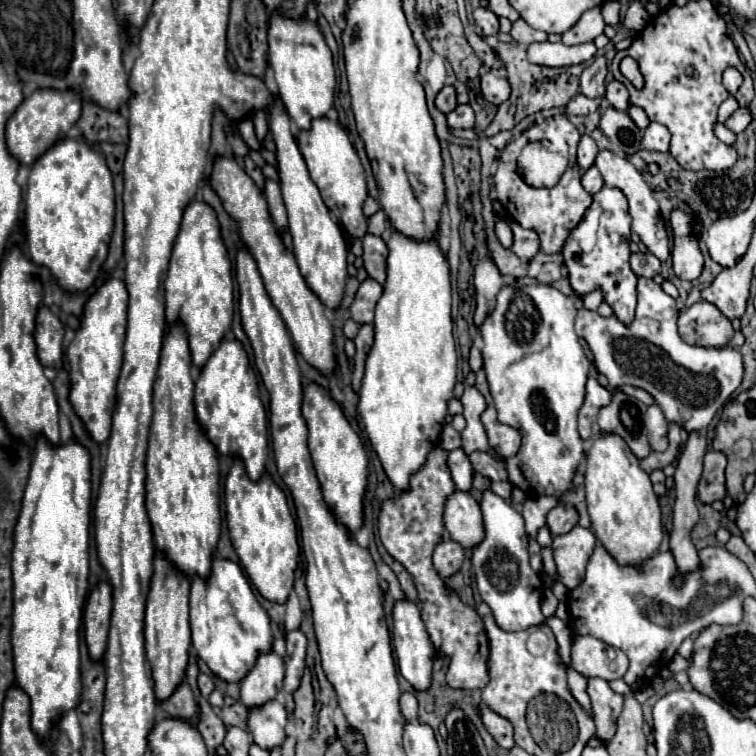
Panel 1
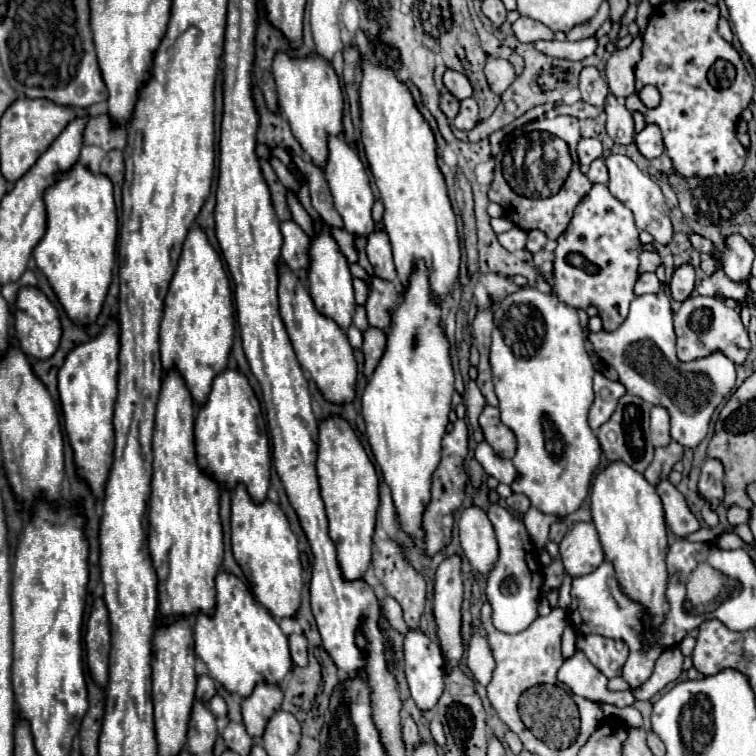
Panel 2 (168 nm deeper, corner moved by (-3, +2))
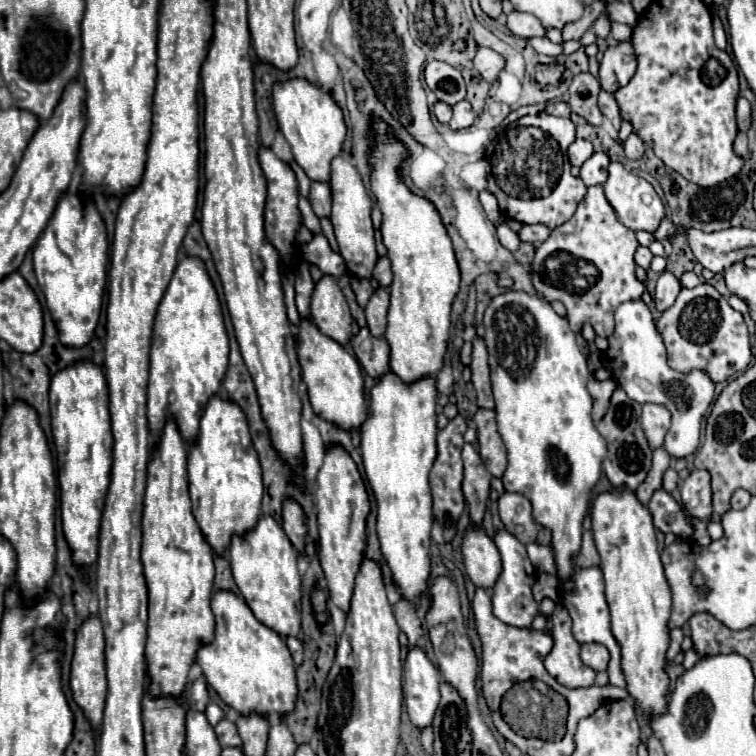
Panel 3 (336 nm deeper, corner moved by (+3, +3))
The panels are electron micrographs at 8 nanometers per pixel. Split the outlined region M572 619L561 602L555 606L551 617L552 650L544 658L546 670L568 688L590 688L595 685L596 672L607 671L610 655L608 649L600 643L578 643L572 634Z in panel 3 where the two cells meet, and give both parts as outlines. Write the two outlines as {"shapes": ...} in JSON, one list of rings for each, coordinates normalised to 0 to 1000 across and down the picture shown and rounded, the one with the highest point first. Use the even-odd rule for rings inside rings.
{"shapes":[[[[742,796],[729,816],[730,860],[720,870],[722,886],[751,910],[780,910],[787,906],[788,889],[767,870],[769,851],[757,839],[757,819]]],[[[794,851],[769,852],[767,870],[787,889],[803,888],[804,876],[807,876],[804,858]]]]}

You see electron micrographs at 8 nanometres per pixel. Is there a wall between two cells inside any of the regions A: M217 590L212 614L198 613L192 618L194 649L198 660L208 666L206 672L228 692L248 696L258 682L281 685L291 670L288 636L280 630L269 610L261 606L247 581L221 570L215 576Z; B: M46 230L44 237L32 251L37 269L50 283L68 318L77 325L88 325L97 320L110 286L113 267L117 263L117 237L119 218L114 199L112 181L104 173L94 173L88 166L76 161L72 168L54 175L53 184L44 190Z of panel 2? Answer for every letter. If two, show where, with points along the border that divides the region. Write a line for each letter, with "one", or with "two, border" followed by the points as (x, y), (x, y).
A: one
B: one

